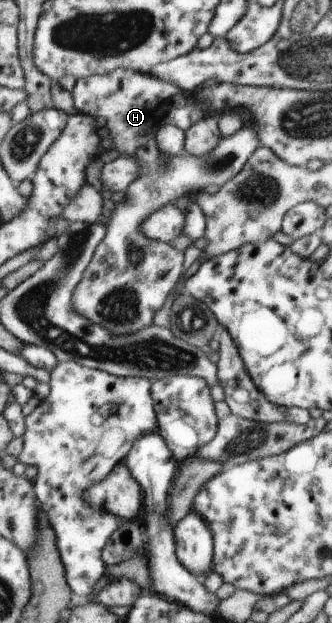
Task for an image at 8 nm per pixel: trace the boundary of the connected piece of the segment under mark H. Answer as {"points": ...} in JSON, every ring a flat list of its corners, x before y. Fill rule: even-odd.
{"points":[[120,68,106,75,77,78,71,92,77,111,106,119,112,147,124,157,136,157,140,163,138,179,125,191,124,203,116,204,114,212,106,217,106,235,96,246,71,299,74,311,90,323,114,334,130,335,152,325,155,313,178,282,184,263,184,252,171,244,144,237,140,231,142,221,164,205,182,204,192,193,208,185,224,185,242,171,260,141,256,127,242,126,238,133,222,137,216,149,202,157,188,153,164,157,158,151,155,128,163,125,160,115,169,110,170,97,180,92,174,83,156,79,147,72]]}

